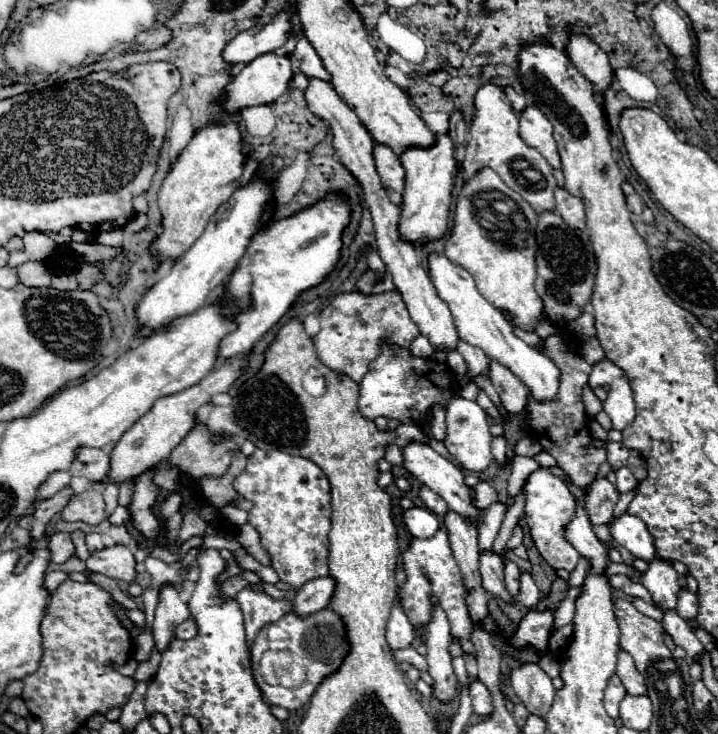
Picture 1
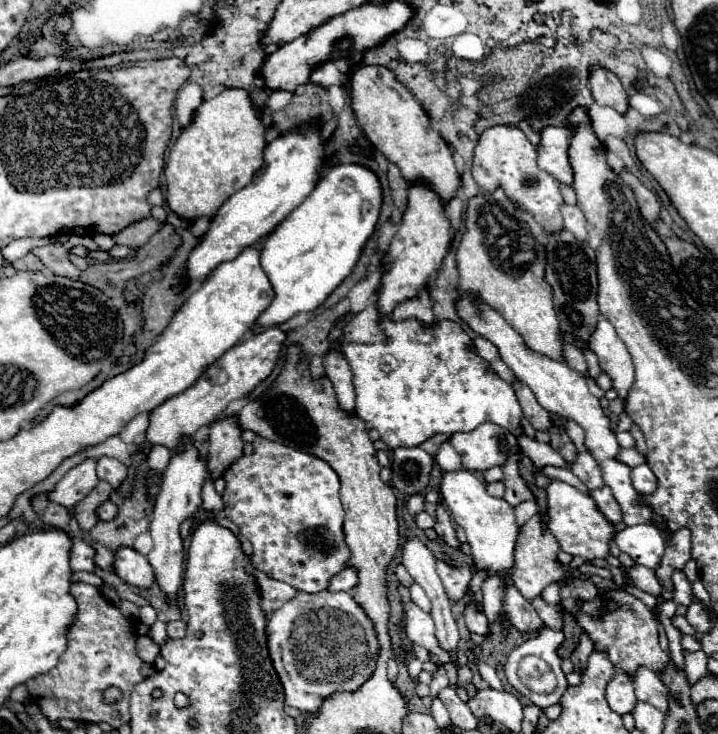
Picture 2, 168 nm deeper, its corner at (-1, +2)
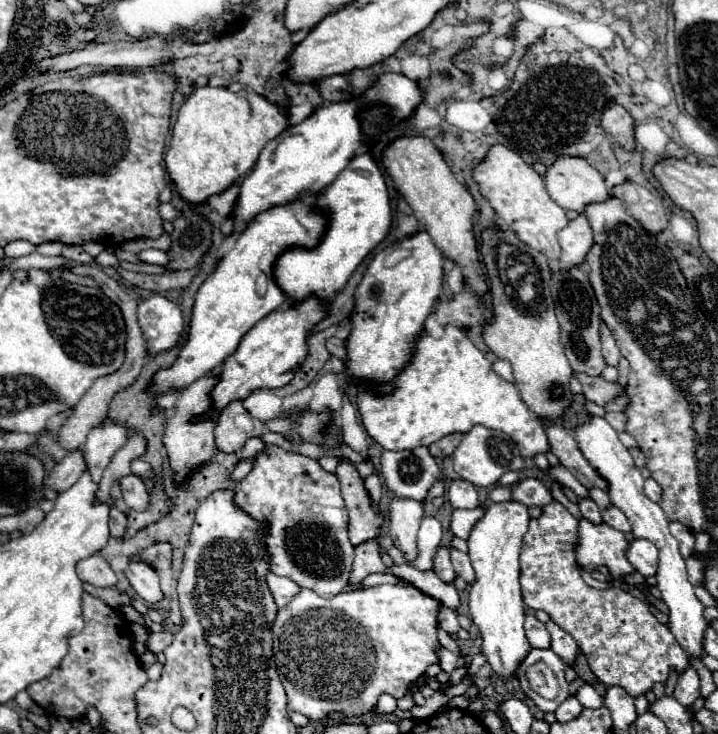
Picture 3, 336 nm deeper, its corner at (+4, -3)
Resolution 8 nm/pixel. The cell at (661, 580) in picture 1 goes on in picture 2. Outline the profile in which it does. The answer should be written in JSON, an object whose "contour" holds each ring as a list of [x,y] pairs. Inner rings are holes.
{"contour":[[[681,528],[673,534],[673,538],[665,546],[665,556],[661,560],[661,566],[655,570],[659,582],[673,590],[671,584],[671,574],[673,570],[683,570],[687,560],[691,558],[691,530]]]}

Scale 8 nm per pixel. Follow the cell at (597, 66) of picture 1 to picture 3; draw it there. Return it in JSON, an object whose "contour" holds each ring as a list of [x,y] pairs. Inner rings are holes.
{"contour":[[[608,97],[604,107],[602,107],[600,123],[602,123],[604,131],[608,131],[612,135],[612,139],[616,143],[620,143],[624,149],[634,149],[636,147],[636,141],[634,141],[634,119],[612,97]]]}

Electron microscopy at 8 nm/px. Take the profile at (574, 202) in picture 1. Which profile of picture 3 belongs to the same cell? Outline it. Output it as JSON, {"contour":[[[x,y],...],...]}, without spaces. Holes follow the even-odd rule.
{"contour":[[[578,215],[576,219],[572,219],[558,233],[558,241],[560,241],[560,247],[562,247],[560,267],[568,269],[568,267],[574,267],[576,263],[582,265],[588,249],[592,247],[592,229],[588,227],[586,217]]]}

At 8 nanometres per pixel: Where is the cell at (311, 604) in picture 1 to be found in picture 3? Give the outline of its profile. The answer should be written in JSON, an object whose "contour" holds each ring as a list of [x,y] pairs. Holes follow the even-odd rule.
{"contour":[[[378,539],[362,543],[360,547],[356,547],[356,555],[354,555],[352,571],[350,571],[350,577],[348,577],[348,585],[358,585],[370,573],[386,573],[386,571],[388,569],[384,567],[384,563],[380,559],[380,553],[378,553]]]}

